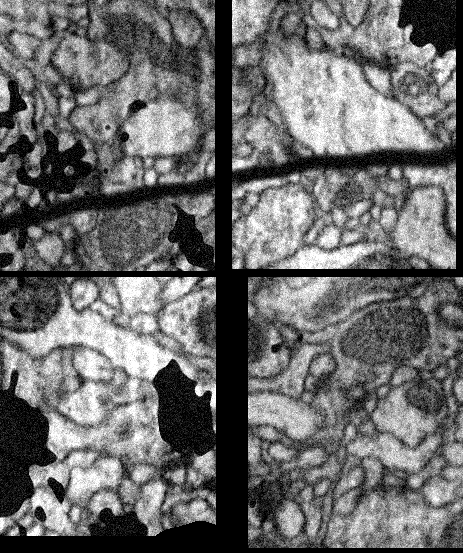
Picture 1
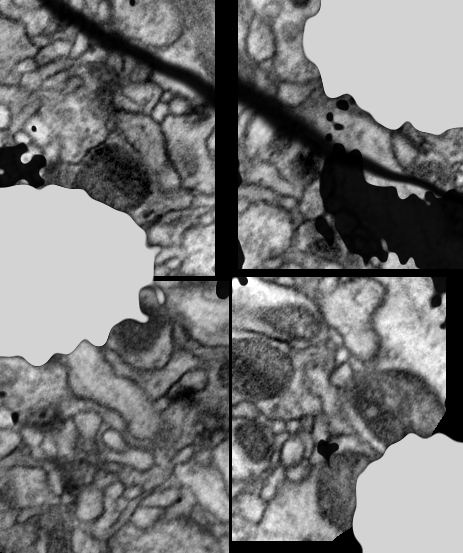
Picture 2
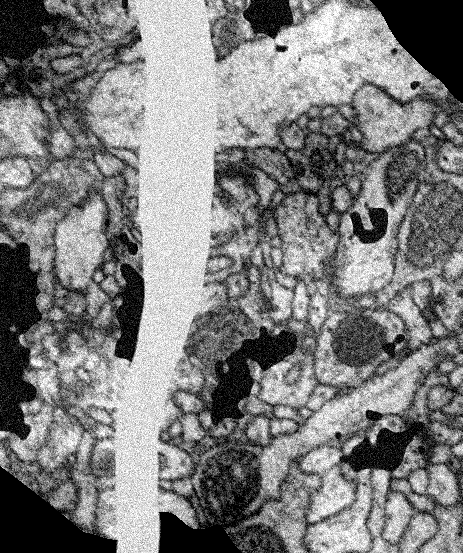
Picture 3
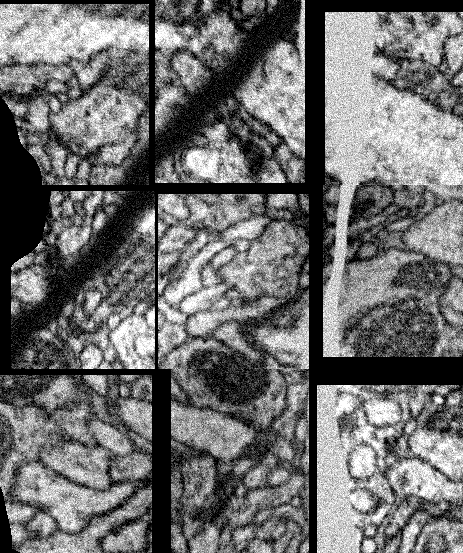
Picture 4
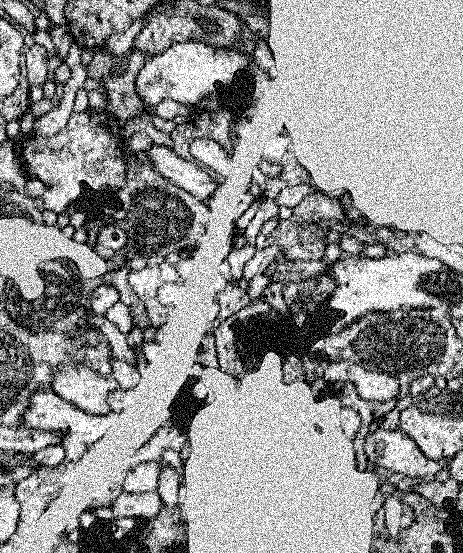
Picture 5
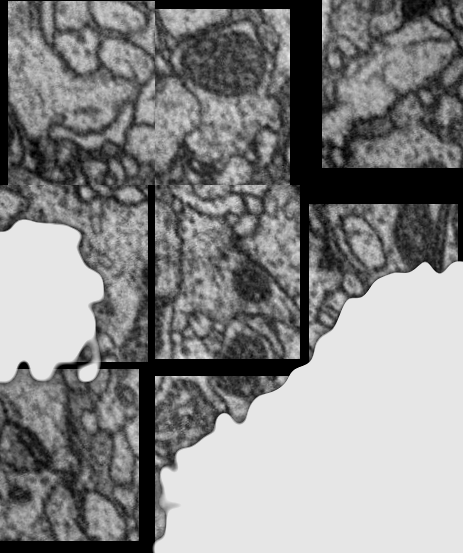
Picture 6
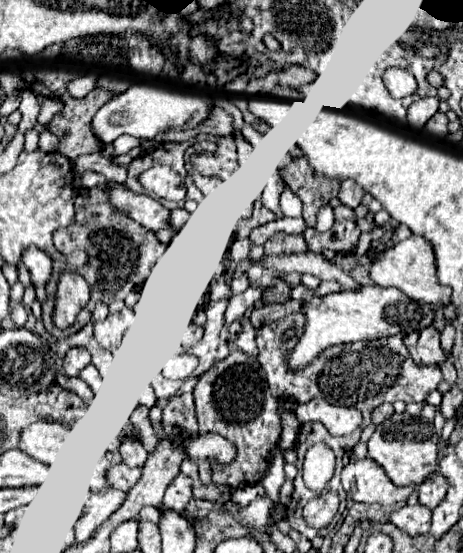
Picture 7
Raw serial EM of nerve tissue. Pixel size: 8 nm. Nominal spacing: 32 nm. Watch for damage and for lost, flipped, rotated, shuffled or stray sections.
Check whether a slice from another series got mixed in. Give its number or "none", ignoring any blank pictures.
6

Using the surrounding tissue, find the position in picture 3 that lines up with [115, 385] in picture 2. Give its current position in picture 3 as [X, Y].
[408, 368]

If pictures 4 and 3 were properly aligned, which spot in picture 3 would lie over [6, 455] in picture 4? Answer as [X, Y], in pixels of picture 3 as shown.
[284, 547]

